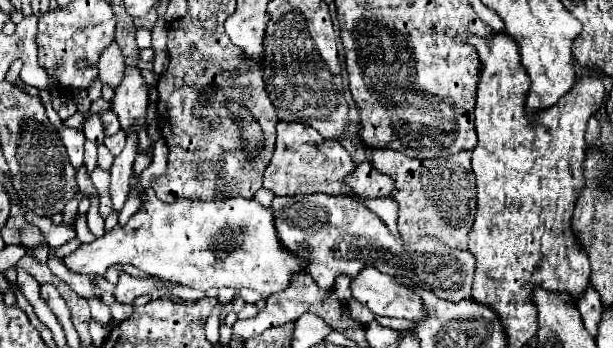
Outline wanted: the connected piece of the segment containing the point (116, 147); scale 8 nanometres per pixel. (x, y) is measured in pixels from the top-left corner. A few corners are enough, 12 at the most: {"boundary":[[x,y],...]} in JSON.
{"boundary":[[118,134],[108,136],[104,146],[118,156],[124,148],[124,134]]}

